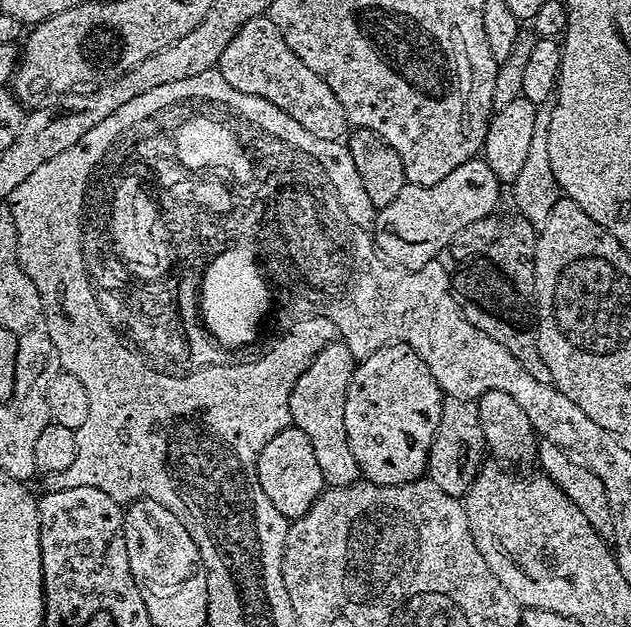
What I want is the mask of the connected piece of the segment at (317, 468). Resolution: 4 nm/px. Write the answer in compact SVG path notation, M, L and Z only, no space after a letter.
M299 430L282 434L274 446L264 455L262 466L262 482L266 486L266 494L270 494L270 502L274 502L274 510L282 514L293 526L299 526L319 511L330 494L326 478L322 478L322 466L318 462L318 450L310 438Z

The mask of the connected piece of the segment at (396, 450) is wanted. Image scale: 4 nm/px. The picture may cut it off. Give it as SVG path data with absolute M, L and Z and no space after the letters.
M399 346L388 348L385 352L378 354L373 360L359 369L356 381L350 394L350 406L346 414L346 426L350 434L350 446L354 450L354 458L358 458L358 470L362 470L365 481L373 488L416 488L424 486L432 480L432 471L434 470L434 458L436 457L437 446L440 444L440 438L444 433L445 418L448 416L448 405L450 397L447 390L442 386L442 382L434 374L430 362L422 358L413 348L401 348Z

